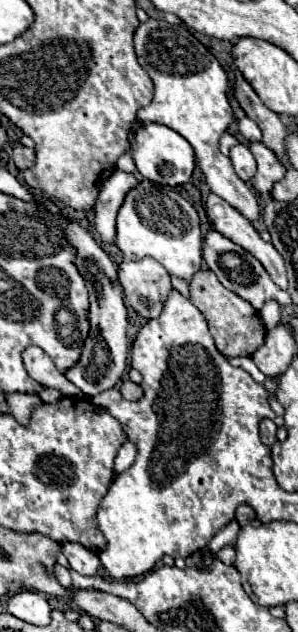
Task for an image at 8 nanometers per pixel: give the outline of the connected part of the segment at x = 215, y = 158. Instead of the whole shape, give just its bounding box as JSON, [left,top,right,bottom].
[135,19,259,221]

